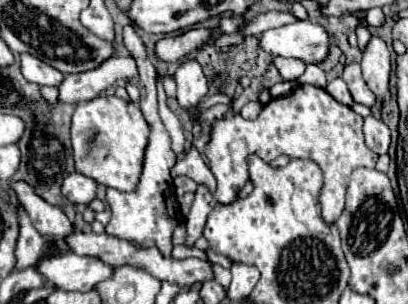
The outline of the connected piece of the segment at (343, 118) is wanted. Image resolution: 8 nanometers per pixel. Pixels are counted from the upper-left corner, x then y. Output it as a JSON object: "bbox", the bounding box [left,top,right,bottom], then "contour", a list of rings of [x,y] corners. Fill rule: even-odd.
{"bbox":[205,85,377,223],"contour":[[[297,85],[289,95],[281,99],[271,99],[253,121],[247,121],[239,115],[221,119],[213,125],[211,141],[205,149],[211,173],[217,179],[215,199],[219,203],[237,201],[239,191],[249,181],[249,155],[259,155],[267,163],[271,163],[277,155],[311,159],[323,171],[323,187],[319,193],[321,215],[327,223],[335,223],[345,207],[349,173],[355,167],[377,161],[377,155],[363,141],[361,127],[361,115],[357,115],[349,105],[339,103],[325,89],[315,85]]]}

